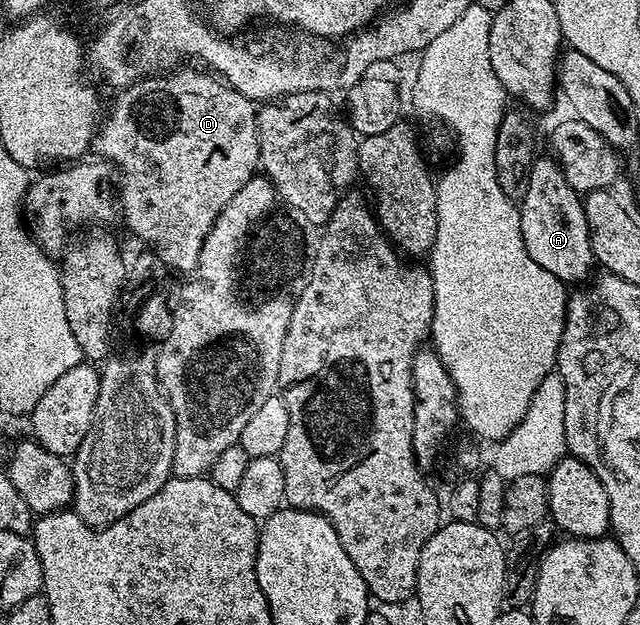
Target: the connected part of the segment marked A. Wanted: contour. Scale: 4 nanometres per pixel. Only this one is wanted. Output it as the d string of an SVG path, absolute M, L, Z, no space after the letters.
M538 156L532 165L527 193L519 203L520 233L531 259L567 285L580 284L595 267L584 200L567 183L556 158Z

